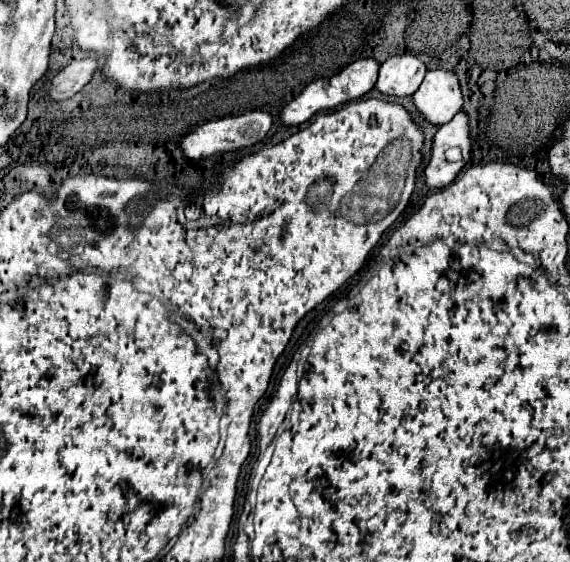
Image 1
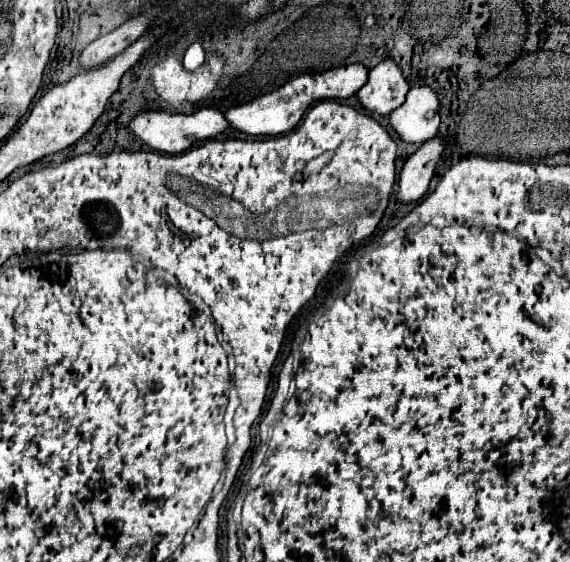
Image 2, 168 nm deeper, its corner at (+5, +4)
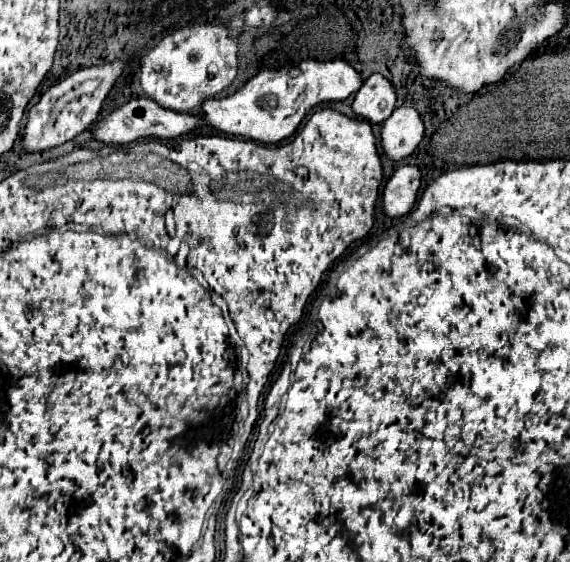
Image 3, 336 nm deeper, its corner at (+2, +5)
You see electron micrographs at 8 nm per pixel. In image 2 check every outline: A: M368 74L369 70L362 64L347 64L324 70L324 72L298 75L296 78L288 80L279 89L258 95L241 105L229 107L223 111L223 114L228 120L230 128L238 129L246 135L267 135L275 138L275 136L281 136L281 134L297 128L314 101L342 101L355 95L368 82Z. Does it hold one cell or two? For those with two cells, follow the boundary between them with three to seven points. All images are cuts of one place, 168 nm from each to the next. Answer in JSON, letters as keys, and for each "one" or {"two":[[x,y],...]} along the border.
{"A":"one"}

